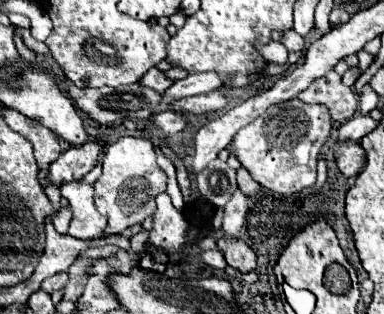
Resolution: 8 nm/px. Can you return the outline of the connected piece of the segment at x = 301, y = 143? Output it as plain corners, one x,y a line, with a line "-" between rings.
298,98
270,106
250,126
242,128
236,138
236,156
252,178
282,196
296,194
316,182
316,160
332,130
332,118
322,104
304,104

